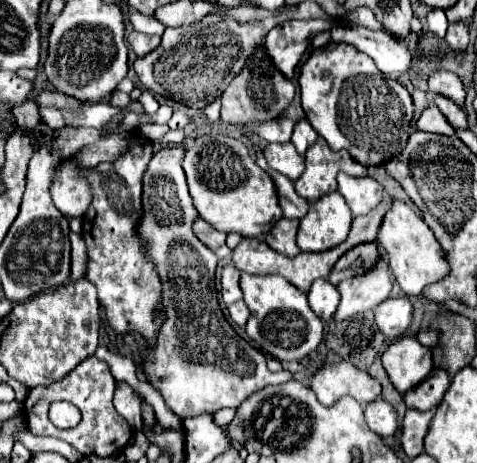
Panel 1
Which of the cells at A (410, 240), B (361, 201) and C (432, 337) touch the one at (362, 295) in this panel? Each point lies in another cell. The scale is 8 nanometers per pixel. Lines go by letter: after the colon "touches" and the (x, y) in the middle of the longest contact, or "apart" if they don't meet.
A: touches (388, 268)
B: apart
C: apart

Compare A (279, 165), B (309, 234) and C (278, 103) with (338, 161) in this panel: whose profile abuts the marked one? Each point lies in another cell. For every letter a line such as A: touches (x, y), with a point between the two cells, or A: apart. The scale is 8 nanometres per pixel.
A: touches (303, 171)
B: touches (322, 196)
C: apart

